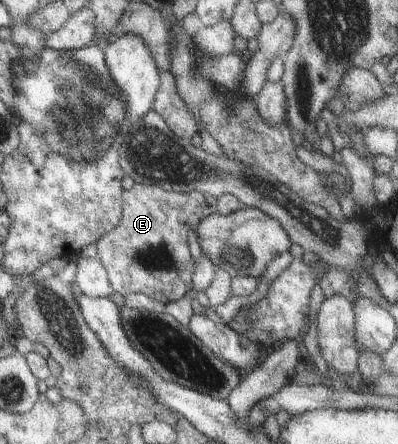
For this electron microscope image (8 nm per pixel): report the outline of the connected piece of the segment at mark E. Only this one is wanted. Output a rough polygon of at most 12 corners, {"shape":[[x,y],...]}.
{"shape":[[133,184],[95,242],[112,290],[192,289],[189,233],[216,197]]}

